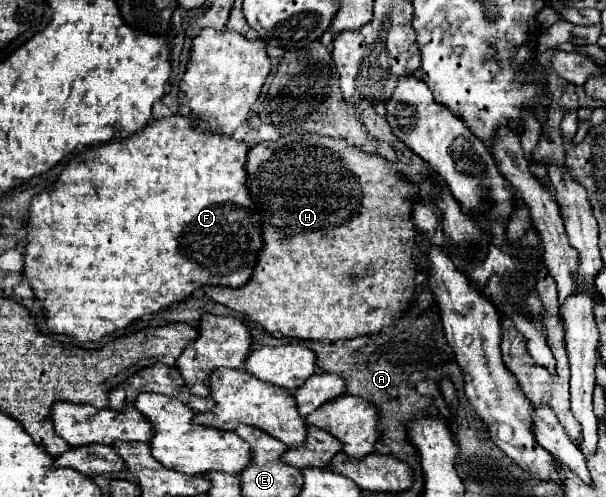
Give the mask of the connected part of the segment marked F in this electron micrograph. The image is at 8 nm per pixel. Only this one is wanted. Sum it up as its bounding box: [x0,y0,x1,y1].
[23,115,261,341]

